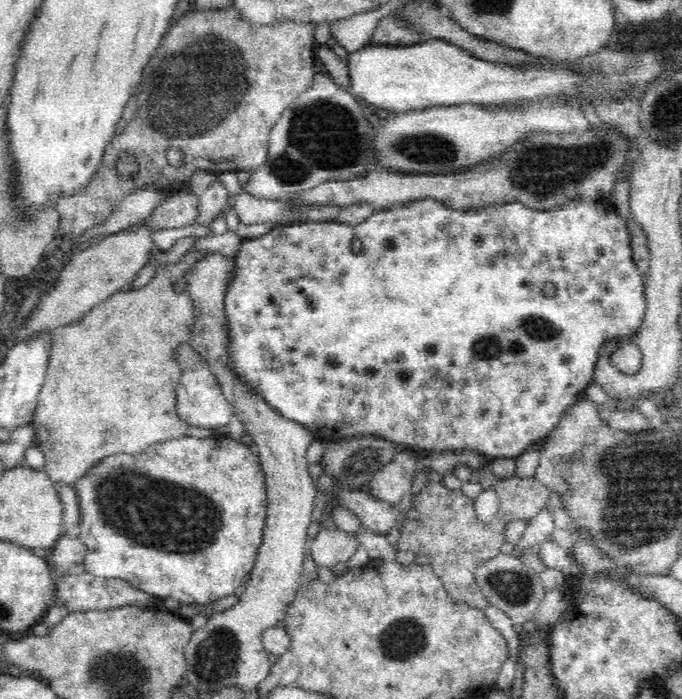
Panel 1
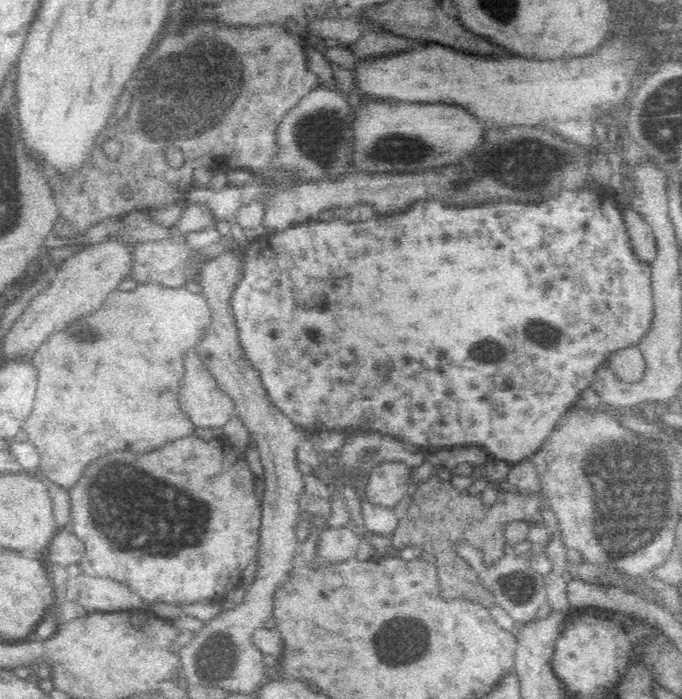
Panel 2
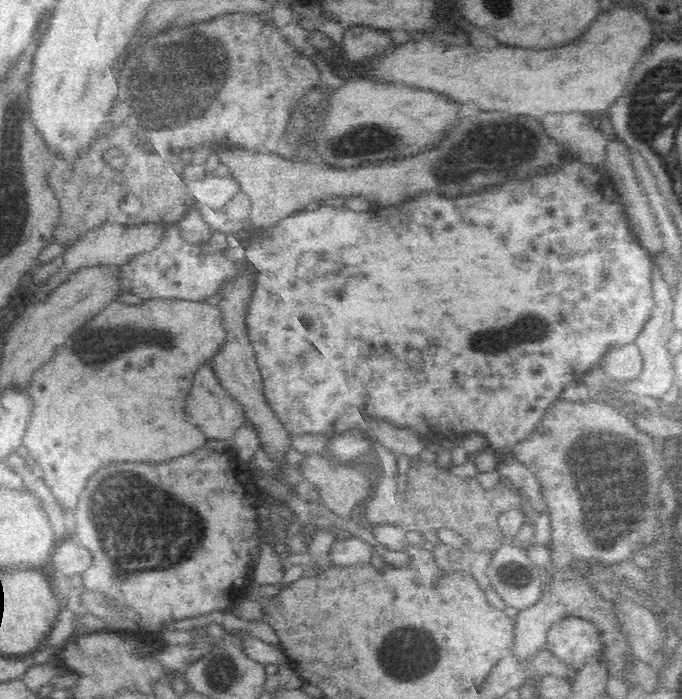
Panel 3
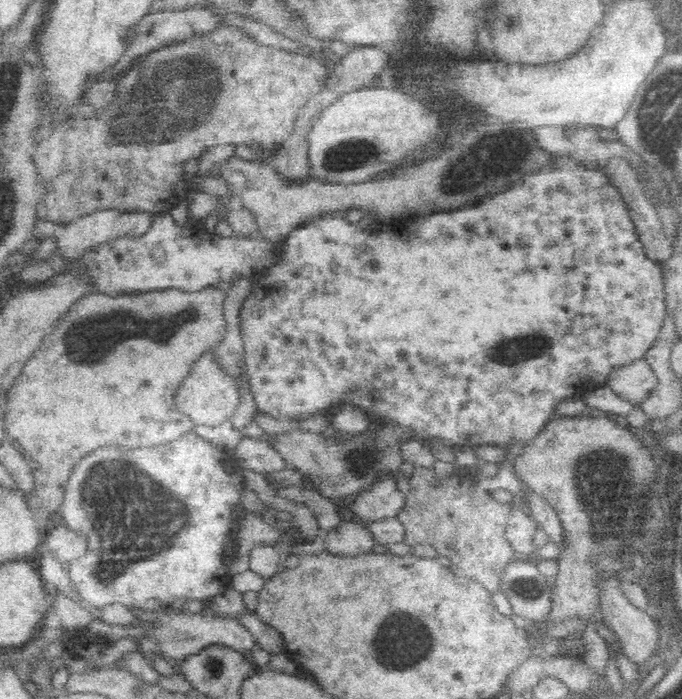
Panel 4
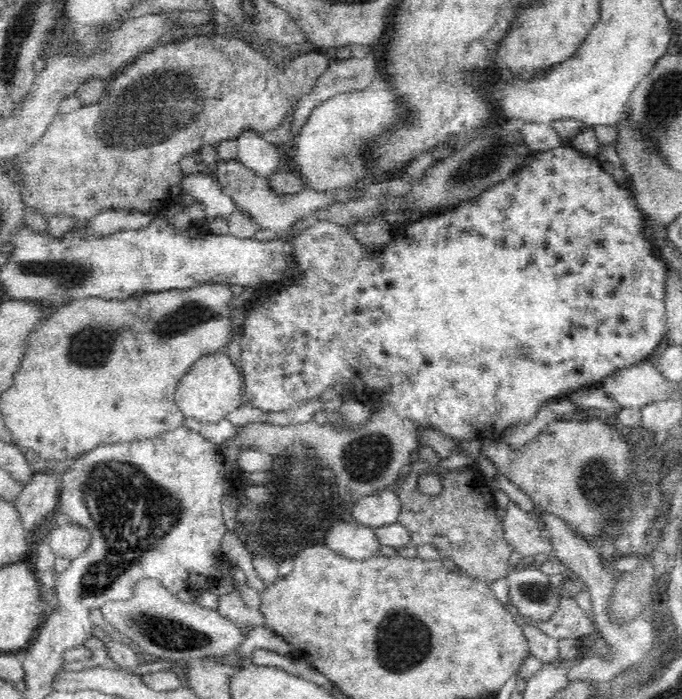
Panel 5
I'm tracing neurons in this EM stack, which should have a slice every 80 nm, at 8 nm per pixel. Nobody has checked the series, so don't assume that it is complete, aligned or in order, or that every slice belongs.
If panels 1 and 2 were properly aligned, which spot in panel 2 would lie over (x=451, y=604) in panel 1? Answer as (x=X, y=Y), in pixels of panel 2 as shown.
(x=451, y=604)

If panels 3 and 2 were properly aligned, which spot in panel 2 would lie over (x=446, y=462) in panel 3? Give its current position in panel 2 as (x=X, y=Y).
(x=453, y=474)

